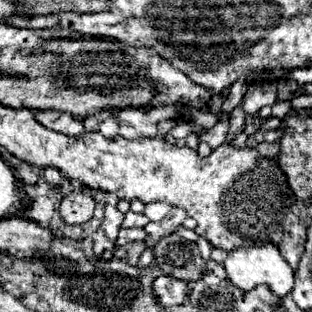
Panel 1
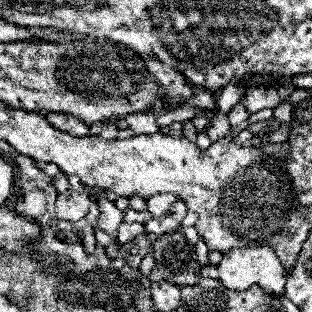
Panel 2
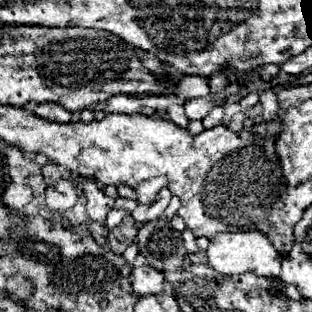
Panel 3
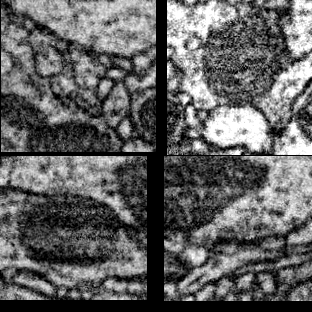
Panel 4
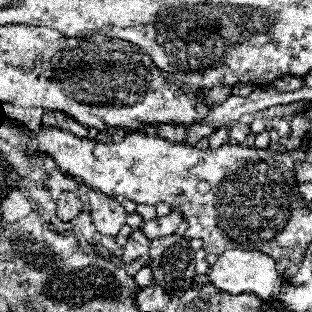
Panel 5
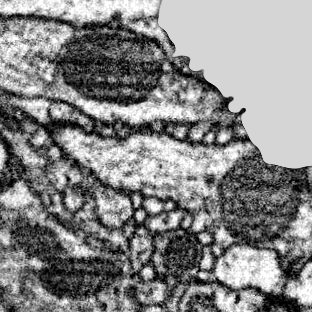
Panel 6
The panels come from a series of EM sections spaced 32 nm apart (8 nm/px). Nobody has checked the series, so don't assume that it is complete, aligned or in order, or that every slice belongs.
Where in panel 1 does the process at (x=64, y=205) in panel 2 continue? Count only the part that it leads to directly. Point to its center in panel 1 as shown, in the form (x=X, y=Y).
(x=77, y=207)

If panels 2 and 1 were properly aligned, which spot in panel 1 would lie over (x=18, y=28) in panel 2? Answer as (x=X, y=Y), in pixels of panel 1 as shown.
(x=13, y=32)

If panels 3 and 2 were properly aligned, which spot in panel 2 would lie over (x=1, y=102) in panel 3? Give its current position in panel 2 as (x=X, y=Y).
(x=12, y=107)

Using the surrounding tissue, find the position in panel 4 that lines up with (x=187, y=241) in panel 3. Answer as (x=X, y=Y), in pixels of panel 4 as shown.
(x=190, y=114)

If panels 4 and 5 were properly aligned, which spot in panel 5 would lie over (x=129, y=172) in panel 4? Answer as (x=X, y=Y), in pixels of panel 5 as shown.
(x=162, y=14)

